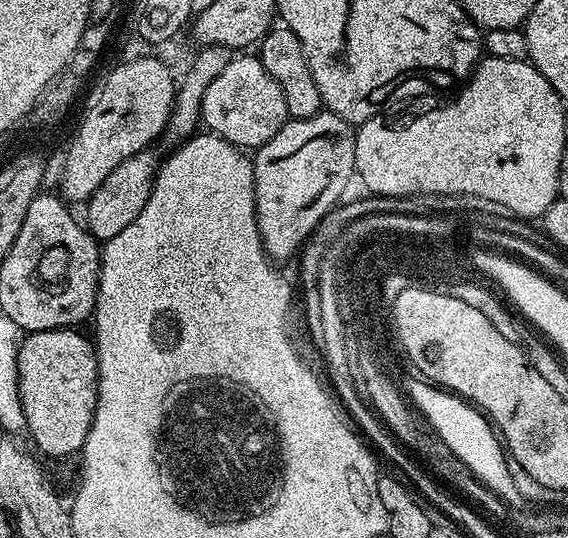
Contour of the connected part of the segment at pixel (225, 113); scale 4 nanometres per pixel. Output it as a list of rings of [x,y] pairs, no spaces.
[[[235,55],[210,80],[208,90],[204,90],[200,120],[207,124],[209,131],[215,136],[224,138],[229,144],[234,144],[243,150],[257,150],[263,148],[269,140],[276,138],[276,134],[286,125],[286,103],[284,90],[264,70],[261,59],[257,55]]]

